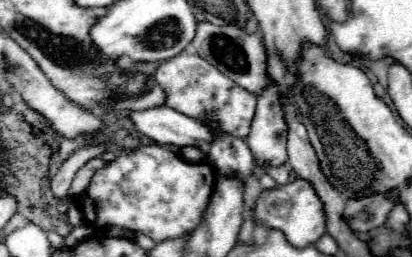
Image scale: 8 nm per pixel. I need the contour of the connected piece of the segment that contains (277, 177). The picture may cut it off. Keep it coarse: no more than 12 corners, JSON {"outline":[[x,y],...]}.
{"outline":[[258,163],[280,185],[290,181],[290,167]]}

